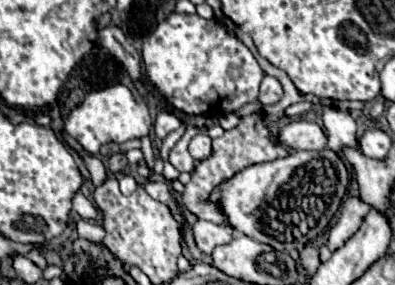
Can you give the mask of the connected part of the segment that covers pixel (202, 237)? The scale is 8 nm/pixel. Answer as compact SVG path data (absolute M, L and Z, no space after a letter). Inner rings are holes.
M196 220L196 224L192 226L192 232L194 232L194 240L196 240L196 246L204 252L204 254L212 254L212 250L218 246L218 244L226 244L232 240L232 230L226 228L226 226L218 226L214 222L208 222L208 220Z

